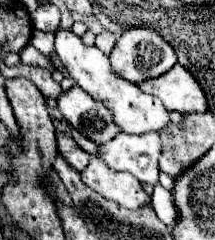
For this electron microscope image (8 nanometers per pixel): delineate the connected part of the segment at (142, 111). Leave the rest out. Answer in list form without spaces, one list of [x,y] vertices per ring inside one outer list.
[[[56,29],[56,55],[60,57],[62,65],[68,69],[76,85],[80,85],[88,95],[92,95],[94,99],[102,101],[108,107],[108,111],[112,113],[112,119],[116,121],[122,133],[142,135],[148,131],[160,131],[164,129],[164,125],[170,123],[168,111],[164,109],[158,97],[146,95],[140,91],[138,85],[128,85],[128,81],[124,81],[122,77],[116,77],[116,73],[112,73],[108,57],[98,47],[86,47],[82,39],[72,31]]]

